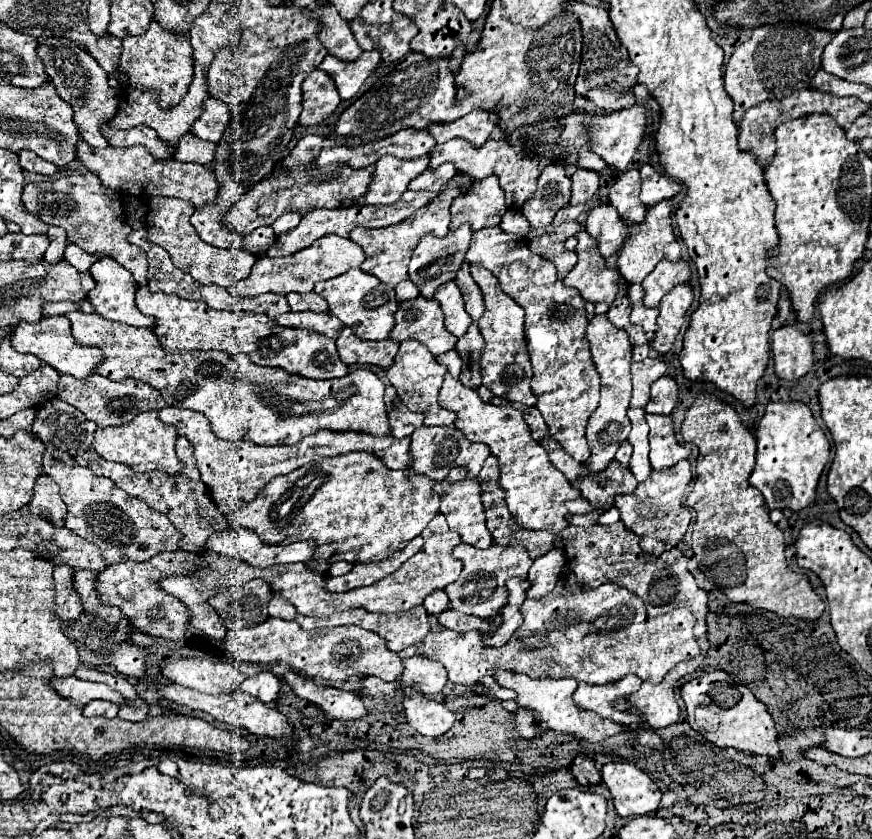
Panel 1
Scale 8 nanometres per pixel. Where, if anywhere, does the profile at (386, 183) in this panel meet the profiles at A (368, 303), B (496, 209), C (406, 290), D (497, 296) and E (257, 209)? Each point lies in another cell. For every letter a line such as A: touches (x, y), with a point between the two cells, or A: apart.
A: apart
B: apart
C: apart
D: apart
E: touches (366, 187)

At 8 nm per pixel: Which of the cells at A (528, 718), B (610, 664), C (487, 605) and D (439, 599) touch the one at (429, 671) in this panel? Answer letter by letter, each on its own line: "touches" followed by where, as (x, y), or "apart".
A: apart
B: touches (437, 662)
C: apart
D: apart

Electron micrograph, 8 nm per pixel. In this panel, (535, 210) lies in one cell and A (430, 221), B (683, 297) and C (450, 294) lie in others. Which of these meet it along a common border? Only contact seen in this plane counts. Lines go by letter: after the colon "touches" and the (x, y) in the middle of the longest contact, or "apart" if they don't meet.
A: apart
B: apart
C: apart

